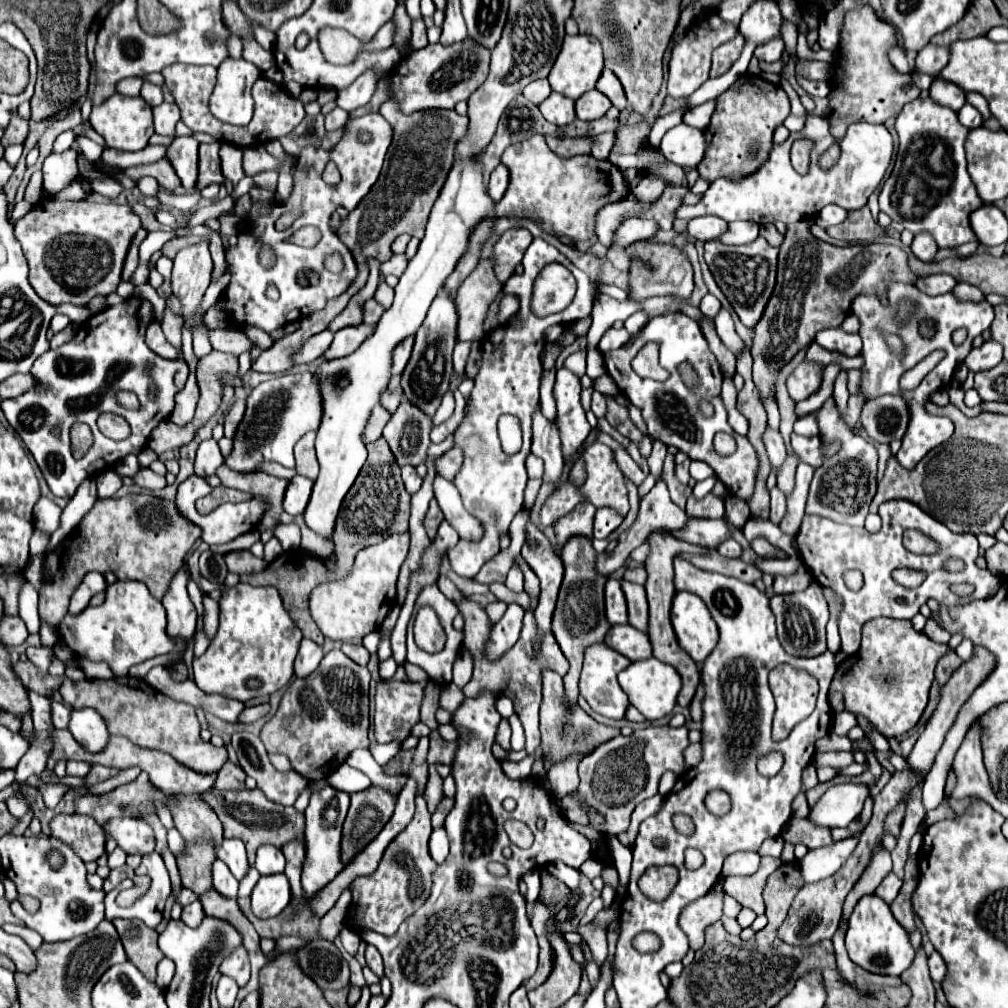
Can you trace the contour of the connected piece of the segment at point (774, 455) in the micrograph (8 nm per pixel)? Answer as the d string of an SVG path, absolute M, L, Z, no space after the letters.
M766 429L766 433L764 433L764 445L766 445L768 457L770 457L772 469L774 469L776 473L780 473L780 467L784 465L782 461L786 459L786 445L784 445L780 433Z

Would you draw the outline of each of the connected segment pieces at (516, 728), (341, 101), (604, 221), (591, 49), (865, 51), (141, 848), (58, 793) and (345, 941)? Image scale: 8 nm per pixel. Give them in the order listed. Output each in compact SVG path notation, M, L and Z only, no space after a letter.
M512 715L508 721L510 721L510 727L512 727L512 749L520 751L520 749L524 749L524 729L522 729L522 723L520 723L518 715Z
M368 69L366 73L362 73L358 77L358 81L354 81L350 85L350 89L344 89L342 93L338 93L336 103L338 103L338 107L342 107L344 111L350 113L350 111L366 105L372 99L372 95L376 93L376 89L378 89L378 71Z
M618 201L618 203L610 203L606 207L602 207L596 215L596 235L598 241L604 243L606 247L610 247L612 243L612 235L618 229L618 217L622 217L622 213L630 213L630 209L638 209L638 203L628 203L628 201Z
M566 35L560 55L548 75L552 91L570 99L594 89L604 69L602 45L592 35Z
M870 5L846 13L840 35L840 53L844 59L834 67L832 79L836 83L832 83L830 93L830 131L836 139L842 139L846 127L854 121L864 119L870 123L884 123L888 117L896 117L908 101L914 101L920 95L920 89L912 85L910 75L902 75L890 65L886 57L890 45L896 45L894 27L880 21Z
M114 817L104 825L104 835L112 837L126 853L146 855L154 851L154 831L144 819Z
M32 777L32 779L28 779L28 786L36 788L43 797L43 800L47 807L54 808L62 796L72 789L70 785L62 785L62 784L46 784L39 779L39 777Z
M346 927L340 932L339 937L344 949L354 956L357 953L361 942L360 935Z

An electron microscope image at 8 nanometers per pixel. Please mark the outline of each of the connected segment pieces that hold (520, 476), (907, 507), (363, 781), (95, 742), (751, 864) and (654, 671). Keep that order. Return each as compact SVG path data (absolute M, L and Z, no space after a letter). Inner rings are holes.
M534 239L530 247L526 249L526 255L522 259L524 273L510 277L504 285L504 293L516 293L520 295L520 309L515 314L516 321L510 325L499 326L490 331L485 339L482 339L482 363L476 379L474 379L474 389L468 397L470 413L466 421L460 425L456 431L456 445L464 449L464 465L454 479L458 485L458 491L462 495L462 501L472 513L486 533L482 535L480 541L458 541L452 549L448 549L448 559L450 567L460 573L462 577L472 577L480 571L480 567L492 559L500 551L500 535L508 531L514 515L522 509L524 503L524 489L526 489L526 457L530 455L530 441L532 441L532 415L538 407L538 389L540 389L540 377L542 377L542 361L540 355L544 351L544 332L554 325L564 323L562 317L570 317L572 321L584 319L592 311L592 285L590 279L584 271L576 269L554 245L550 245L544 239ZM548 263L560 263L569 269L574 275L577 284L574 301L560 313L551 314L546 317L536 317L530 309L532 303L532 285L538 273L548 265ZM510 413L516 415L522 423L522 433L524 433L524 445L518 453L506 455L500 447L498 433L496 433L496 421L500 415Z
M887 501L879 506L878 514L882 519L882 529L878 533L868 533L866 529L858 527L850 527L850 525L838 525L830 519L818 517L818 515L806 515L800 531L796 535L798 541L798 549L802 555L802 561L808 565L812 577L822 585L832 589L840 599L842 599L842 611L838 617L838 629L840 629L840 637L842 637L842 653L852 655L858 651L860 647L860 629L866 621L874 619L874 617L892 617L892 619L912 619L918 609L930 599L934 597L938 603L968 603L972 599L982 599L982 597L990 597L996 593L998 585L1002 583L1002 577L992 575L988 569L978 569L976 567L976 557L978 557L978 541L972 533L952 533L946 525L942 525L940 521L936 521L934 517L930 517L926 511L922 511L916 503L912 501ZM907 529L920 529L922 533L926 533L928 537L932 537L934 541L938 541L940 545L940 553L936 555L914 555L910 553L904 545L902 545L903 533ZM948 559L960 559L964 561L964 569L958 573L946 571L944 563ZM898 567L908 567L908 569L916 569L916 571L924 571L926 579L920 587L916 589L908 589L898 585L892 579L892 571ZM846 569L858 569L864 575L864 585L860 591L850 591L842 579L842 573ZM960 583L968 583L974 585L974 593L968 595L966 599L958 597L950 585L960 585ZM902 597L906 603L900 605L896 599Z
M342 763L342 765L328 777L328 783L330 783L334 789L338 789L338 791L352 793L352 791L362 791L362 789L370 787L372 781L370 781L362 771L354 769L354 767L346 765L346 763Z
M72 709L70 711L70 723L68 731L74 735L74 739L88 751L102 751L108 741L108 729L94 709Z
M750 851L750 853L732 853L726 861L724 861L724 869L722 875L754 875L758 871L758 863L760 857L758 853Z
M656 657L638 661L638 663L630 663L630 667L626 667L622 673L618 673L618 683L620 683L620 687L628 693L630 703L632 703L648 721L662 719L664 715L672 713L672 709L676 707L676 697L678 697L680 687L682 687L682 679L680 679L678 671L676 671L672 665L658 661Z

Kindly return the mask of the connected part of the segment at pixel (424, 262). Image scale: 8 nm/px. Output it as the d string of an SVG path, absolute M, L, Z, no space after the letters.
M482 153L470 159L454 161L446 183L432 207L426 235L420 241L418 253L410 259L406 271L402 273L398 285L394 287L394 303L380 317L374 333L348 357L322 361L314 371L314 381L322 397L322 423L316 435L316 455L320 463L320 475L314 483L310 503L304 513L306 525L330 537L334 531L334 521L342 505L344 495L358 477L362 465L366 463L368 451L364 443L364 429L368 425L372 409L380 403L392 377L392 355L394 349L406 339L416 335L422 325L430 303L436 293L444 287L444 281L454 271L462 255L468 251L470 237L478 223L486 217L496 215L496 203L488 197L484 189L484 163Z

